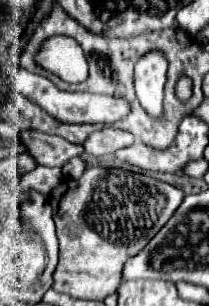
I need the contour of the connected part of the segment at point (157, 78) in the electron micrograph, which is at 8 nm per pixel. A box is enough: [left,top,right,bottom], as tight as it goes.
[136,52,168,120]

